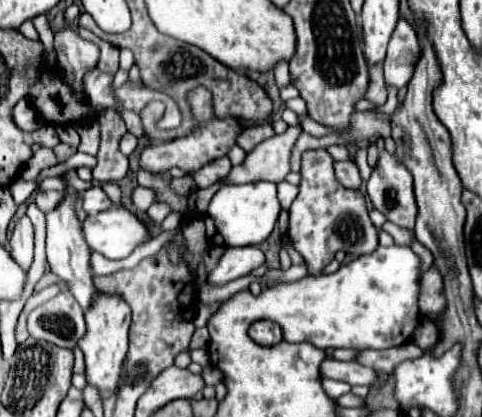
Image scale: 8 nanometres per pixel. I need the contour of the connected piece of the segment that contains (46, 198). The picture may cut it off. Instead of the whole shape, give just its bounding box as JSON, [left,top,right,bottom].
[34,190,62,214]

